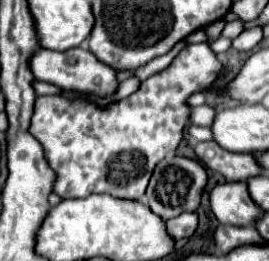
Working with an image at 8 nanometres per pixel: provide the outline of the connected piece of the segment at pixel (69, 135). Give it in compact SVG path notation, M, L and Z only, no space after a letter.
M198 43L188 45L164 71L142 81L136 93L110 105L108 109L98 109L88 101L68 101L58 95L36 97L28 131L40 141L48 167L56 173L52 191L62 199L78 199L92 193L106 193L118 199L142 199L156 163L164 159L170 149L176 151L182 141L182 131L190 115L190 107L186 105L188 95L208 89L218 79L220 71L222 63L216 59L208 43Z

